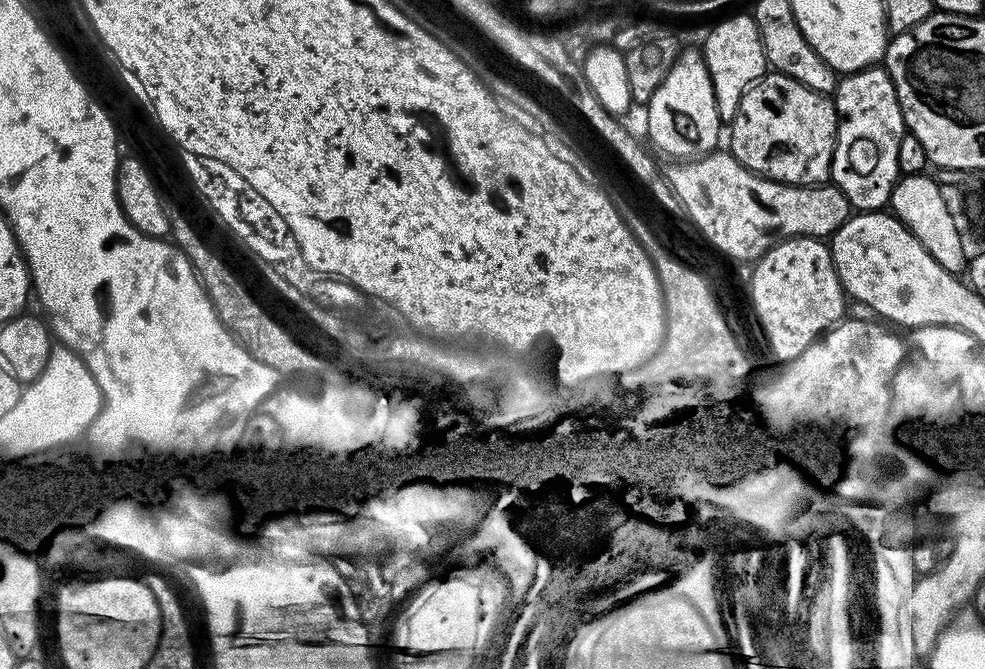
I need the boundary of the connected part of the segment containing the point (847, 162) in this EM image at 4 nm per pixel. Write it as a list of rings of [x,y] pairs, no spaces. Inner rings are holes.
[[[883,66],[863,68],[847,73],[837,83],[834,93],[836,106],[836,145],[832,155],[831,183],[845,195],[853,209],[860,212],[881,211],[891,201],[896,181],[902,175],[900,169],[900,143],[906,137],[906,125],[898,94],[888,69]]]

